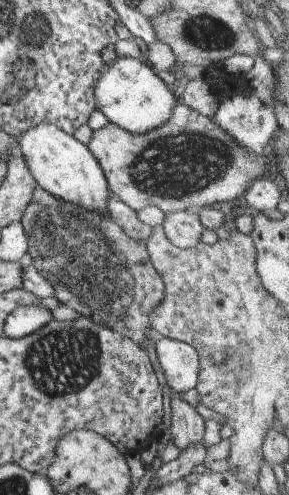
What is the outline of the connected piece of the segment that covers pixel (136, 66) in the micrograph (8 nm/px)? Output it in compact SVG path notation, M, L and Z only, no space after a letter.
M120 55L114 57L110 65L103 64L102 73L94 83L94 104L97 110L108 122L132 135L152 131L170 121L172 109L178 102L177 93L171 93L146 62Z

